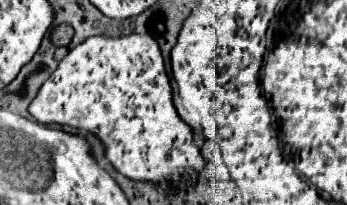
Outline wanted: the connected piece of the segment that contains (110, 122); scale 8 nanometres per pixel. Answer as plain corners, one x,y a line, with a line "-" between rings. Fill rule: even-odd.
129,34
121,38
93,36
73,48
73,52
69,52
59,62
57,70
49,76
37,98
31,102
29,112
41,124
63,124
97,134
105,144
105,152
111,164
131,180
169,180
181,188
187,188
189,182
181,180
193,178
193,174
205,166
205,160
199,148
193,144
191,128
179,118
173,106
171,87
175,90
178,86
175,79
170,79
169,84
167,74
172,76
170,52
169,58
161,56
157,42
149,34

